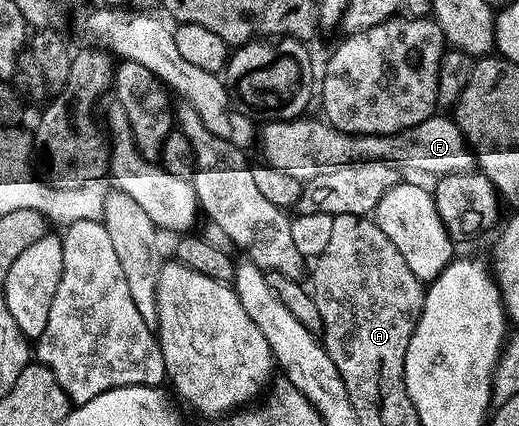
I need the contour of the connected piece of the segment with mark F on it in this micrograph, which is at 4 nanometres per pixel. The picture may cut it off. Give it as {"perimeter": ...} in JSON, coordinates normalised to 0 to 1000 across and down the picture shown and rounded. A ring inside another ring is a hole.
{"perimeter":[[[834,268],[805,286],[805,296],[790,296],[773,310],[761,310],[750,319],[728,315],[705,315],[703,319],[680,319],[676,310],[655,310],[622,279],[593,282],[595,277],[572,277],[568,282],[524,282],[497,319],[497,338],[509,345],[509,366],[518,387],[541,399],[572,399],[584,385],[599,376],[611,376],[617,390],[645,390],[649,385],[676,385],[688,376],[744,376],[765,387],[788,385],[809,404],[834,404],[834,415],[846,418],[863,411],[865,404],[898,404],[911,392],[909,357],[904,331],[894,326],[894,308],[879,293],[869,270],[848,272]]]}

